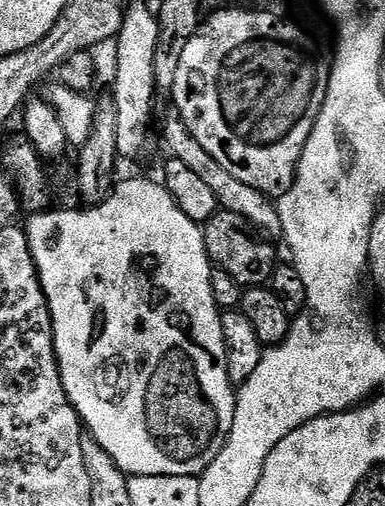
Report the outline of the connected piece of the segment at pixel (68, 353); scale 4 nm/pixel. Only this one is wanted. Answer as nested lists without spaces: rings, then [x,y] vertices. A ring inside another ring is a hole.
[[[123,180],[112,187],[111,195],[103,201],[102,204],[94,206],[82,206],[83,208],[67,208],[64,212],[51,212],[52,210],[44,210],[30,217],[31,221],[25,224],[27,241],[29,242],[29,250],[33,254],[33,262],[37,266],[37,274],[39,281],[43,287],[43,293],[47,299],[47,305],[51,311],[51,321],[53,322],[53,334],[55,335],[55,357],[59,363],[59,373],[61,374],[61,382],[65,386],[65,394],[69,398],[69,402],[75,408],[75,412],[79,415],[79,419],[90,436],[104,448],[113,458],[115,465],[126,472],[128,477],[132,476],[199,476],[209,466],[209,462],[213,462],[213,458],[217,458],[217,454],[221,450],[221,446],[225,446],[225,442],[229,438],[229,430],[233,426],[233,414],[235,413],[235,393],[229,374],[227,373],[227,359],[225,358],[225,338],[221,330],[221,309],[215,304],[213,298],[213,290],[211,289],[211,270],[212,262],[207,256],[205,250],[205,242],[203,241],[203,230],[200,225],[195,224],[189,219],[182,210],[177,206],[177,202],[173,202],[173,198],[163,187],[162,183],[151,180]]]

